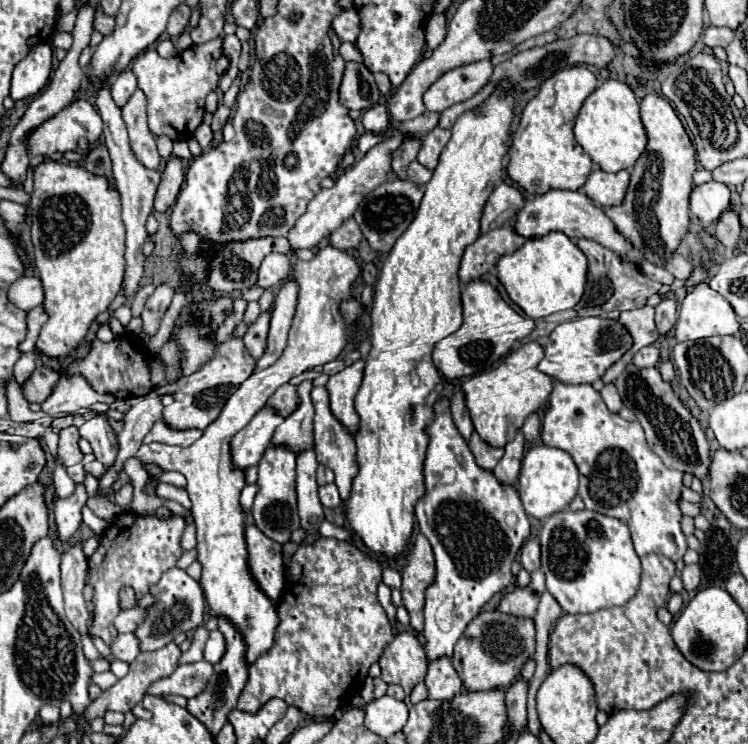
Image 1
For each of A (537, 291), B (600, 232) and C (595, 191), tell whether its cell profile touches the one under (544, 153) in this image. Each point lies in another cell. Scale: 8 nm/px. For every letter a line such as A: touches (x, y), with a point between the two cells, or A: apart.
A: apart
B: touches (557, 188)
C: touches (587, 176)

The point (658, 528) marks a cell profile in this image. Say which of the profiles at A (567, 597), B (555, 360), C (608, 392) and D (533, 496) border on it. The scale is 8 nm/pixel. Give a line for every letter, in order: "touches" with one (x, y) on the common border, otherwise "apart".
A: touches (622, 522)
B: touches (572, 383)
C: touches (606, 405)
D: touches (571, 457)

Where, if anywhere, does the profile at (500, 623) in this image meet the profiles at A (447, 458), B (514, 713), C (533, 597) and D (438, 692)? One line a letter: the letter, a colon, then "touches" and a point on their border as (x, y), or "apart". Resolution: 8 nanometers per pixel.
A: touches (464, 629)
B: touches (513, 682)
C: touches (511, 614)
D: touches (457, 673)

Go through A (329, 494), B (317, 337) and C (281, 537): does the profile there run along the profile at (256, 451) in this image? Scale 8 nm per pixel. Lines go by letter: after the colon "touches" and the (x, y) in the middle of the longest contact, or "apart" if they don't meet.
A: apart
B: touches (233, 437)
C: touches (262, 454)

